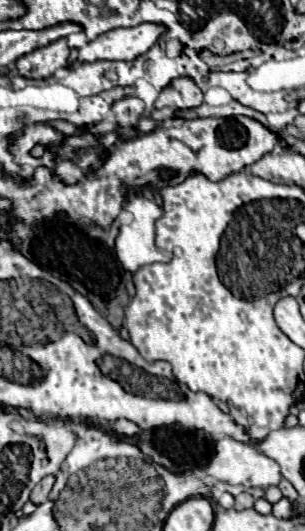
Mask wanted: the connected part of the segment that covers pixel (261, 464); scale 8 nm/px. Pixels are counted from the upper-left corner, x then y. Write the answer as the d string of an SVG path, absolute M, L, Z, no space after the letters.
M219 438L215 440L213 448L213 458L205 466L207 474L213 474L215 480L223 480L229 484L243 484L245 488L267 488L267 486L277 486L281 480L279 464L275 460L263 456L259 450L255 450L251 444L243 444L231 438Z

